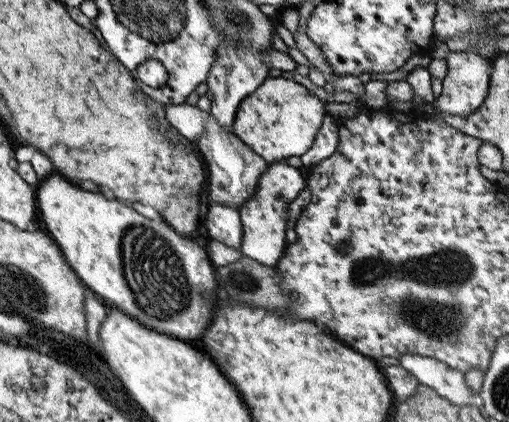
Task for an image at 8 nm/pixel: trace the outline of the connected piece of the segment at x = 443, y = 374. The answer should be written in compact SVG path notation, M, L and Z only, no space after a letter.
M406 353L399 357L401 367L417 378L418 383L434 389L441 397L455 405L475 405L475 397L465 384L465 372L453 369L432 357Z

